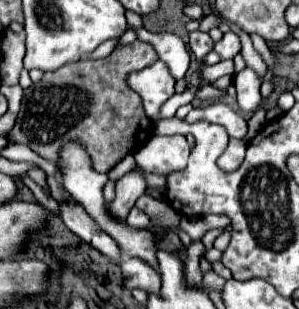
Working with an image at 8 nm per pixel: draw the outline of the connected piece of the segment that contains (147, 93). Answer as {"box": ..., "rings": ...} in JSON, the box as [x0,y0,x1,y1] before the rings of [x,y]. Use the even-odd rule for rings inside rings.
{"box":[127,61,175,119],"rings":[[[157,61],[139,73],[131,73],[127,83],[135,93],[139,93],[145,114],[150,119],[157,119],[161,103],[175,93],[175,79],[163,61]]]}

